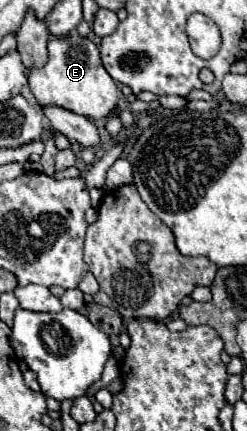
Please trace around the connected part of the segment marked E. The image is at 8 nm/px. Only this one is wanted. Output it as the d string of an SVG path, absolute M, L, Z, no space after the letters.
M72 32L64 40L50 40L46 66L30 72L28 82L40 106L60 106L92 120L106 118L118 104L118 86L100 64L98 46L92 40L82 38L78 32Z

